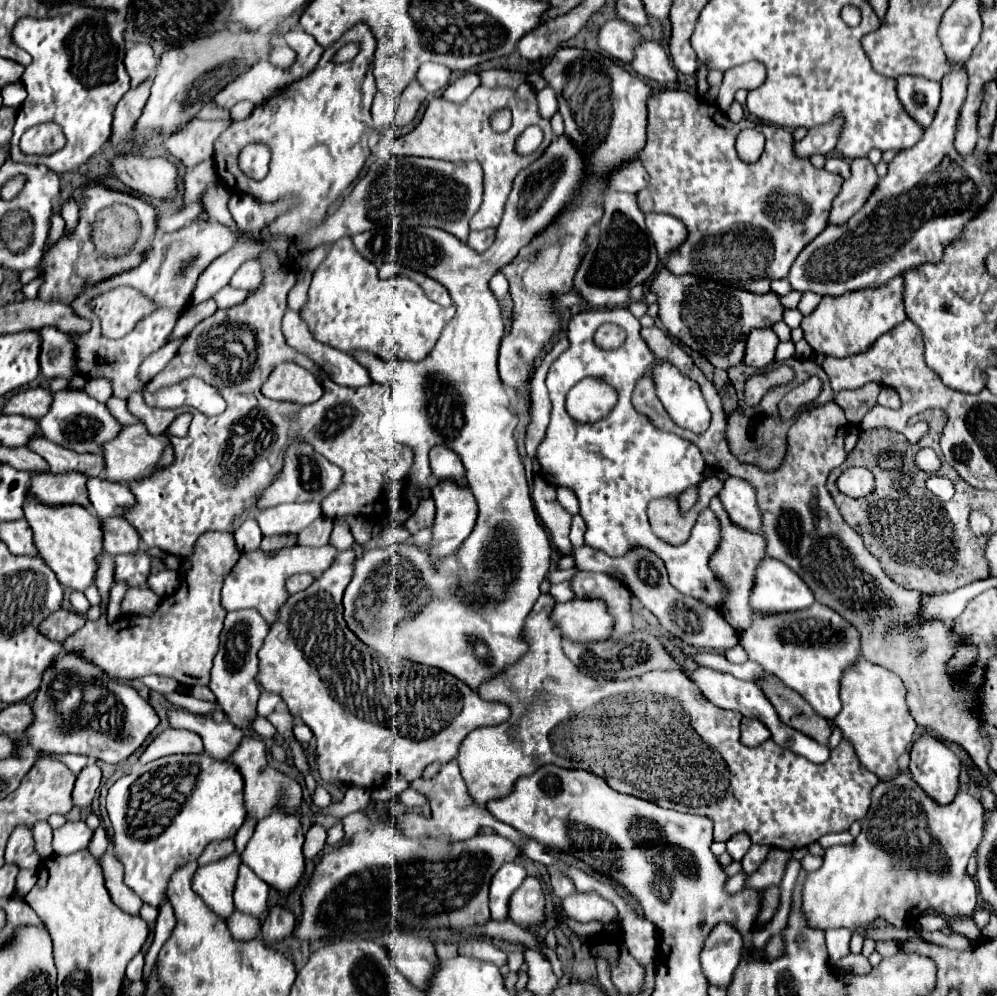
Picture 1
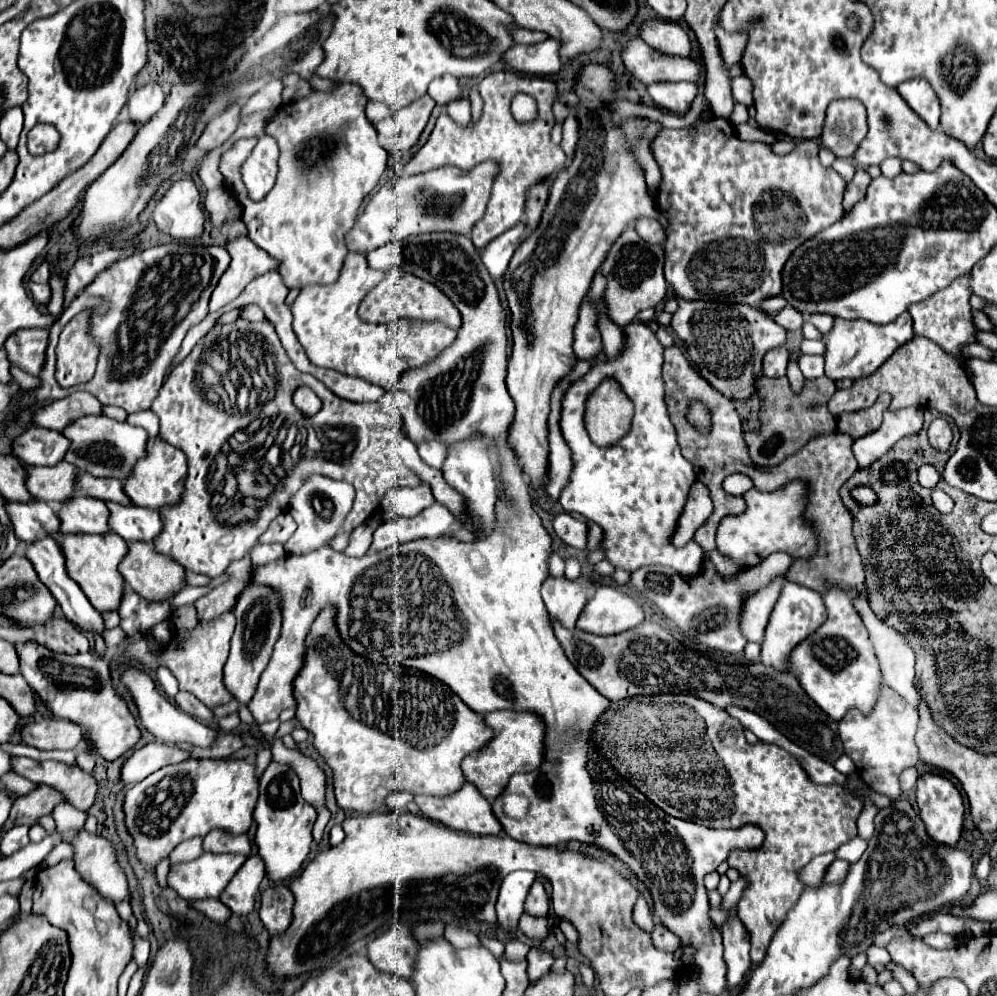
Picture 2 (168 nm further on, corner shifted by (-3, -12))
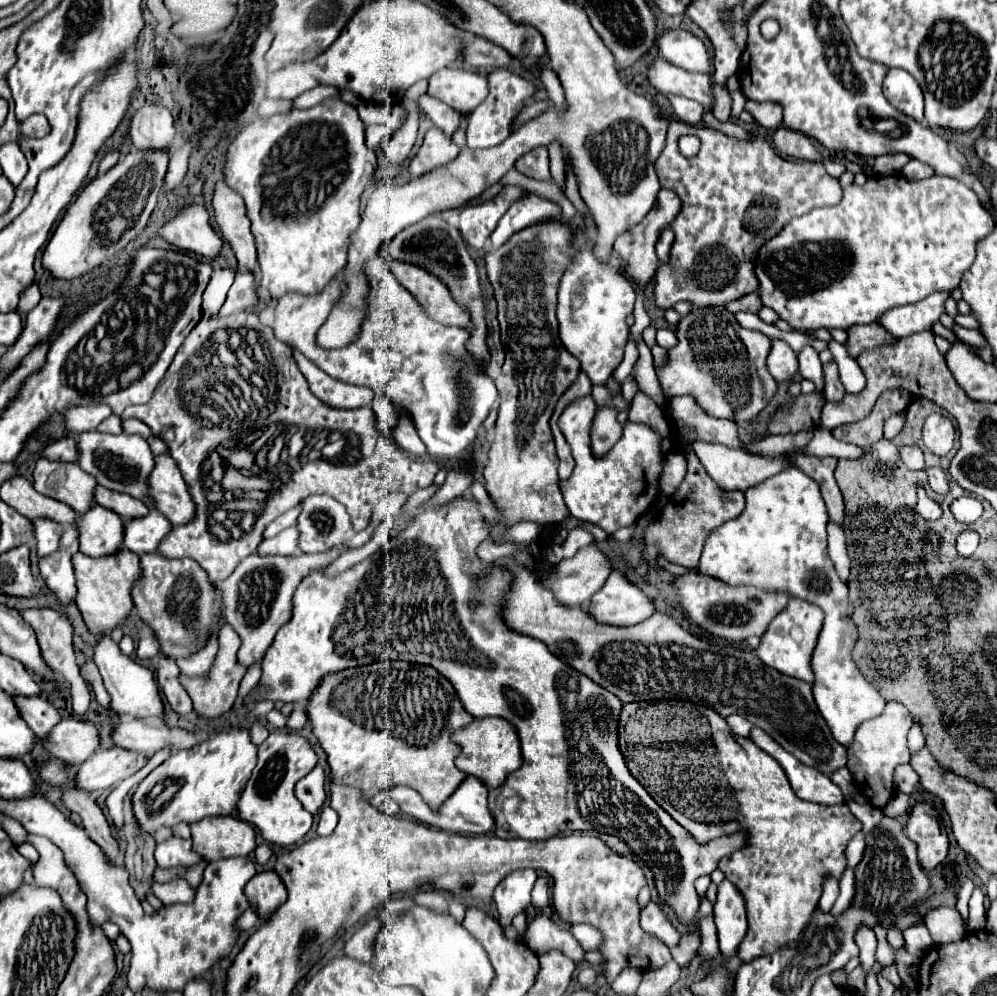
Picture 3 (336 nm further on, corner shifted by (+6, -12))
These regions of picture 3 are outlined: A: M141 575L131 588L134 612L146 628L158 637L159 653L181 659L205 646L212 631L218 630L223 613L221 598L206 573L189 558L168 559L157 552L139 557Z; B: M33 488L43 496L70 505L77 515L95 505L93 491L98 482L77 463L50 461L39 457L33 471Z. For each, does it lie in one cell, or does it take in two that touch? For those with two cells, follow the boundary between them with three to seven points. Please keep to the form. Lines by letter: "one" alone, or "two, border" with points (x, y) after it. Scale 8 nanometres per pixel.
A: one
B: one

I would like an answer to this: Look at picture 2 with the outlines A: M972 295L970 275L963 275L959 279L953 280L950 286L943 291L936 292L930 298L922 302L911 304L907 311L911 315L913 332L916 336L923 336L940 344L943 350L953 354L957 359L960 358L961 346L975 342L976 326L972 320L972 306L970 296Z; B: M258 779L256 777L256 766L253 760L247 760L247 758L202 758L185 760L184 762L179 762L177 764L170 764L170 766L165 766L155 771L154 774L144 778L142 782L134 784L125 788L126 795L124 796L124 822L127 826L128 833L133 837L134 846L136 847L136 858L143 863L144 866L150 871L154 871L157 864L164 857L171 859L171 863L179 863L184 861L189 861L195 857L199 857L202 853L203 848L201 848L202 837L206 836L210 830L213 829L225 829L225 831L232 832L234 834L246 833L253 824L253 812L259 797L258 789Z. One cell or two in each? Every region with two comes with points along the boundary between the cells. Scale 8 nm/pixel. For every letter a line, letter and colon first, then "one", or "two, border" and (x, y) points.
A: one
B: two, border (201, 837), (195, 835), (183, 839), (168, 856)

